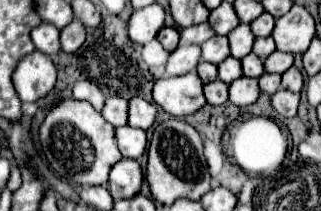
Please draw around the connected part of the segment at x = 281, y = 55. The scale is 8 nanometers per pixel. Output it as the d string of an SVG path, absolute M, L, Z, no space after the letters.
M272 52L266 60L264 60L264 70L266 72L276 72L276 74L284 74L294 62L294 56L292 54L286 54L286 52Z

